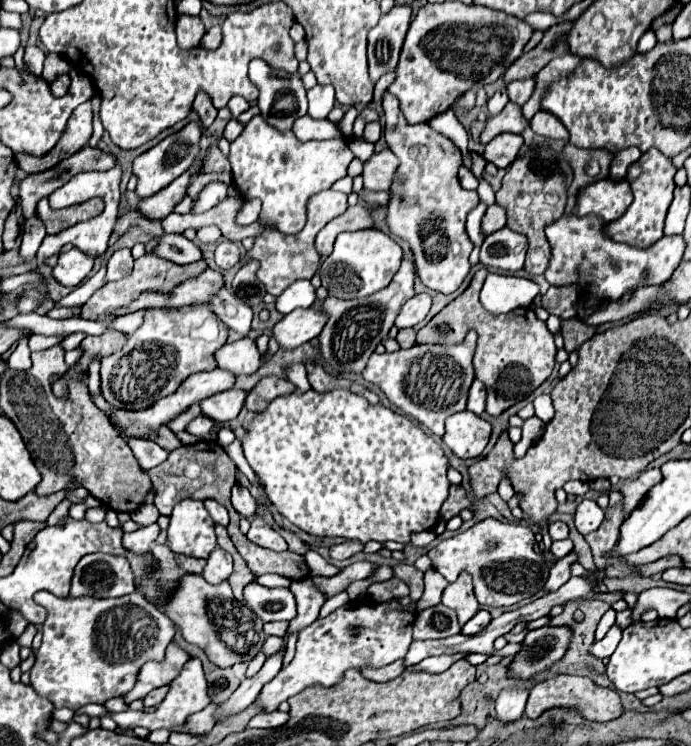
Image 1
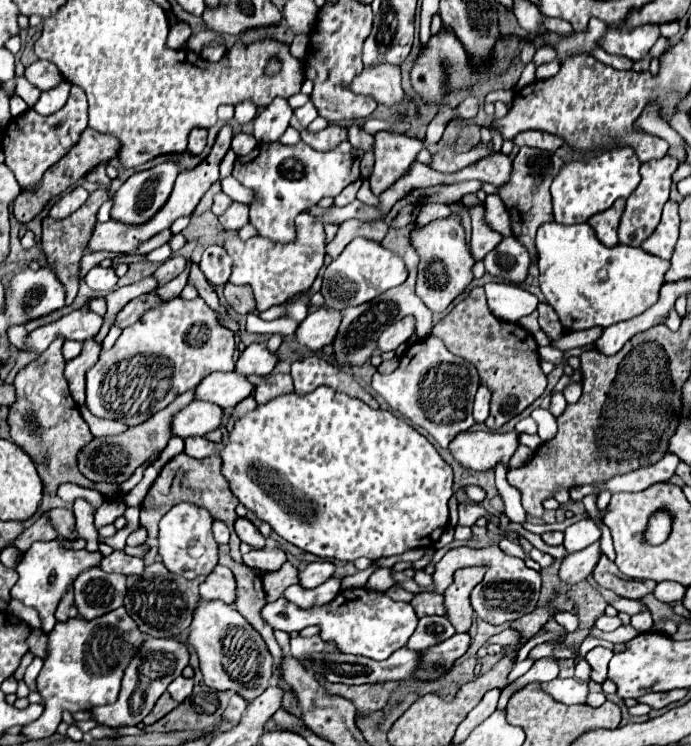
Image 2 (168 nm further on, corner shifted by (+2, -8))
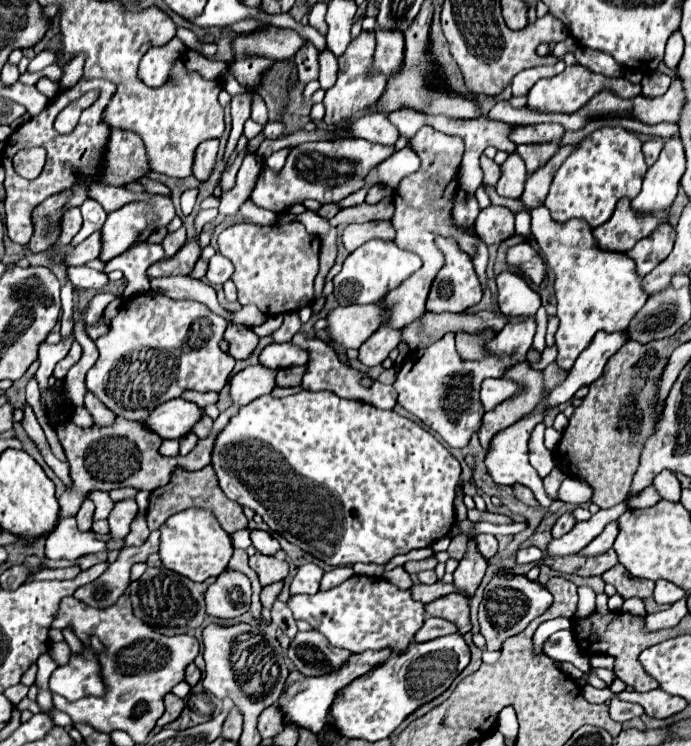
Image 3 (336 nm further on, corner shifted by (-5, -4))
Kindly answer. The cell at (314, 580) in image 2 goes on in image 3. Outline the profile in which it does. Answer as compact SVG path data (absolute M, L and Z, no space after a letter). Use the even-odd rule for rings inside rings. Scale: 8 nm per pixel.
M318 564L300 566L298 574L290 584L290 594L316 594L322 576L324 576L324 570Z

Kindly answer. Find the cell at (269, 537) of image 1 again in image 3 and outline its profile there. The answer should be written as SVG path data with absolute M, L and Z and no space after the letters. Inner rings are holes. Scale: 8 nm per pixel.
M256 552L254 556L250 556L250 568L256 570L256 574L260 576L262 586L284 580L288 576L288 562L280 556L264 556L260 552Z

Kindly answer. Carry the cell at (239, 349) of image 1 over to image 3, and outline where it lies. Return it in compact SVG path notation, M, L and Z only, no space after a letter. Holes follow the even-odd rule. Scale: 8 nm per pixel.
M272 342L260 352L258 360L266 368L284 370L284 368L292 368L292 366L304 366L308 362L308 354L304 350L300 350L298 346L294 346L292 342L286 342L286 344Z

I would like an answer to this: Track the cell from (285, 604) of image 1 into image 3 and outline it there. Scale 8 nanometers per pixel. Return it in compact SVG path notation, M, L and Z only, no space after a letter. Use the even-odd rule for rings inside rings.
M352 576L344 584L314 596L290 596L286 606L292 610L294 620L306 620L314 630L324 634L332 646L350 652L392 648L392 652L400 654L410 646L414 634L424 624L422 602L412 600L408 590L400 590L384 578L370 576Z

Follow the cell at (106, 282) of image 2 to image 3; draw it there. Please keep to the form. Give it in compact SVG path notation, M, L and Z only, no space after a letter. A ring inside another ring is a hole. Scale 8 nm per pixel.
M76 266L76 268L68 268L68 276L72 280L72 284L80 290L84 288L94 288L94 290L100 290L104 288L110 280L108 280L108 274L106 272L100 272L100 270L92 270L88 266Z

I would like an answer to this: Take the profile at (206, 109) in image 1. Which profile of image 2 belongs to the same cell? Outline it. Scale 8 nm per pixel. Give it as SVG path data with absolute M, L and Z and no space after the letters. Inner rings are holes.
M197 128L197 130L193 130L191 136L189 136L189 146L187 146L187 150L189 150L193 156L199 156L199 154L203 152L205 144L207 144L207 130Z

